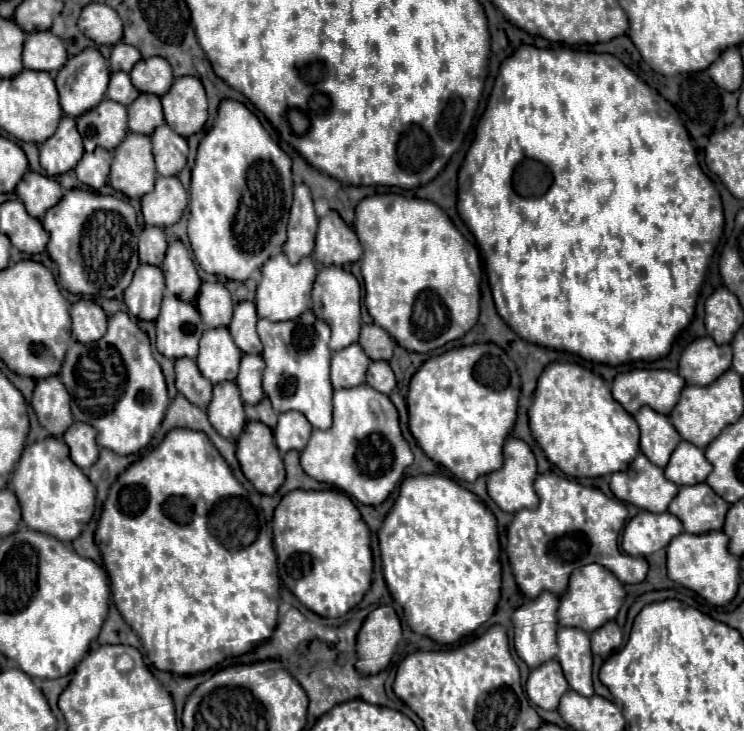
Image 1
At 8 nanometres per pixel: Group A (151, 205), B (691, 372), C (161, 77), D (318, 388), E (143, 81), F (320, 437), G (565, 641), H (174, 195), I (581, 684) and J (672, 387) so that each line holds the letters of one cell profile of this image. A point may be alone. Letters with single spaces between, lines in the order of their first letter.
A H
B
C E
D
F
G I
J

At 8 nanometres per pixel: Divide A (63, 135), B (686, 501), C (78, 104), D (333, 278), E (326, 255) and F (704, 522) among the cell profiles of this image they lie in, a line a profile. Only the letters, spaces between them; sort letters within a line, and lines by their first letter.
A
B F
C
D
E

